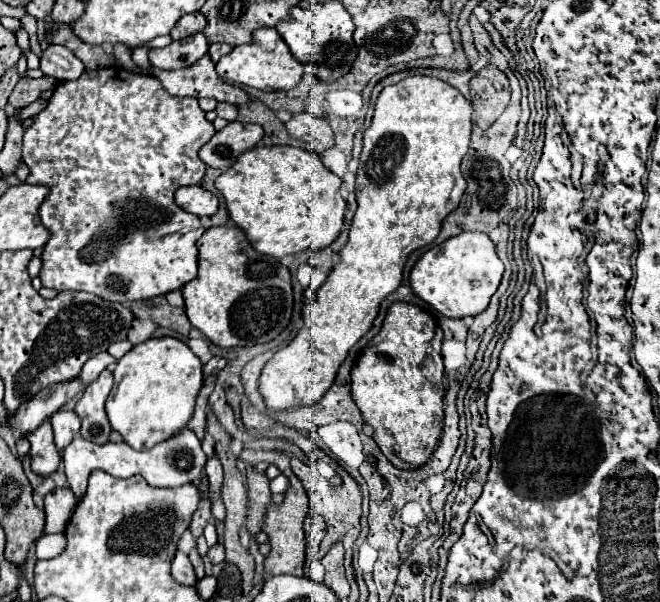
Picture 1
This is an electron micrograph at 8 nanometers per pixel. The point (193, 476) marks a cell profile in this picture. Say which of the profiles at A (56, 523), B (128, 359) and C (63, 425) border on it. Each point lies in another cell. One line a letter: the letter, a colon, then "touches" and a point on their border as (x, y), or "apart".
A: touches (73, 492)
B: touches (155, 444)
C: touches (69, 443)

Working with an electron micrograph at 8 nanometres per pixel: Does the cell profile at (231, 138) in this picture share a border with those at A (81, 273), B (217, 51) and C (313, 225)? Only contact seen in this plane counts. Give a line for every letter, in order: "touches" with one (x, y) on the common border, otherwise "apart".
A: touches (200, 147)
B: apart
C: touches (237, 158)

